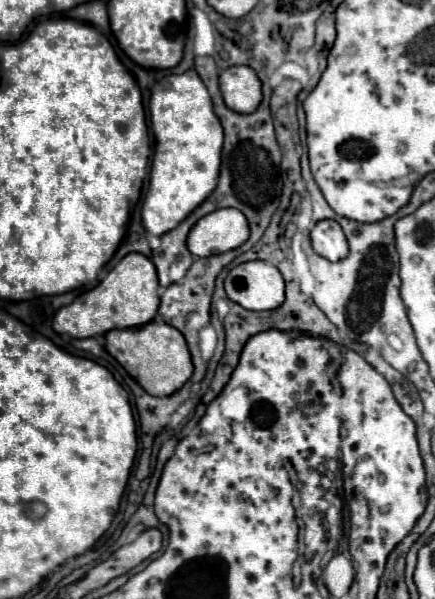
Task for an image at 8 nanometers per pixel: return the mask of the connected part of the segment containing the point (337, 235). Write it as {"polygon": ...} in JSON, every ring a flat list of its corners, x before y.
{"polygon":[[335,220,317,222,317,226,311,230,311,244,319,256,331,262,339,262,349,254,347,238]]}

